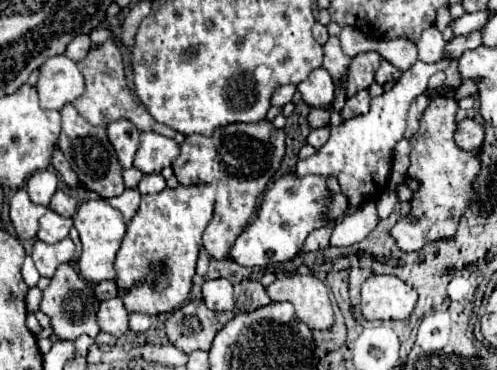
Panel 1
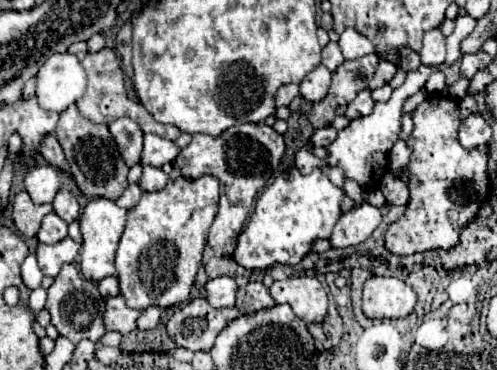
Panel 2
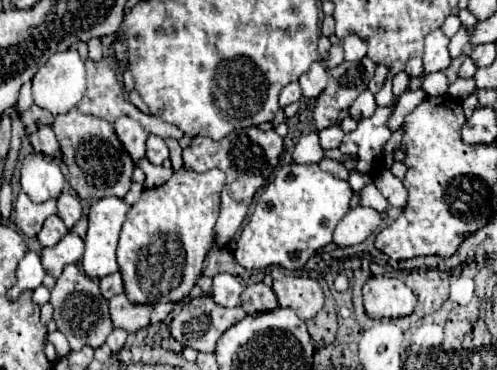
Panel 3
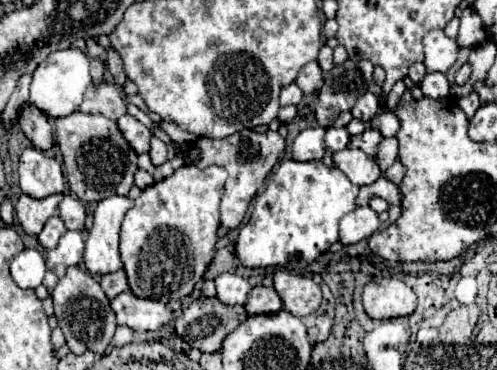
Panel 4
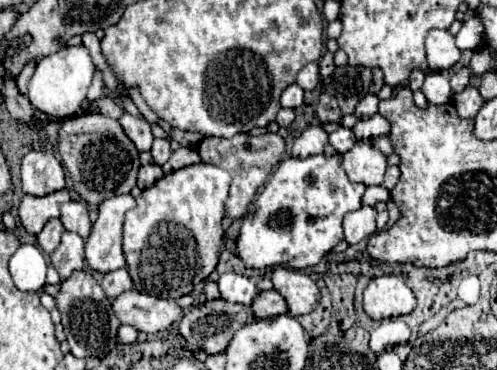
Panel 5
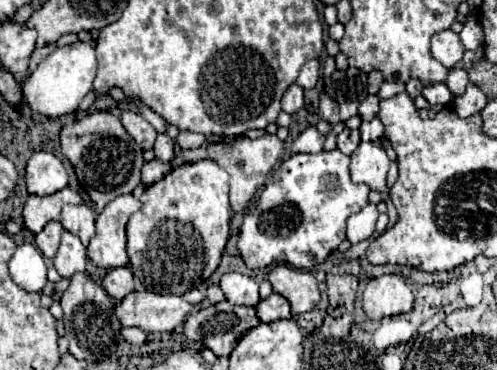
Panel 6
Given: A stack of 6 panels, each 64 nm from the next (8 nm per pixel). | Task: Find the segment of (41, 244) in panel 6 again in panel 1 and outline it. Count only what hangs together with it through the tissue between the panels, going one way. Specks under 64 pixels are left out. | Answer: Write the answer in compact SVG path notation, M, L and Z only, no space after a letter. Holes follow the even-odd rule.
M48 208L46 214L40 218L38 238L48 242L48 244L54 244L54 242L64 240L68 236L70 228L72 228L72 218L64 218Z

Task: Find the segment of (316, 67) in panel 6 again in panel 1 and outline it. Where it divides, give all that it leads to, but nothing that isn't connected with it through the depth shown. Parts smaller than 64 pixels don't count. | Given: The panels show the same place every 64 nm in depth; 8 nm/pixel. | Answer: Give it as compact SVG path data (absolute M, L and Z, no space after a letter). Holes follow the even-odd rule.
M316 68L300 86L302 100L312 108L330 108L334 100L334 82L324 68Z

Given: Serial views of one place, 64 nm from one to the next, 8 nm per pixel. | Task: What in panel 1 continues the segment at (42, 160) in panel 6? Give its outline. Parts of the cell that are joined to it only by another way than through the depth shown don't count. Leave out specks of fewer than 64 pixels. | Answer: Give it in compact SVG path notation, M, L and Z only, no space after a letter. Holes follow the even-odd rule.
M38 170L28 180L28 194L34 204L48 206L56 190L58 190L58 174L54 170Z

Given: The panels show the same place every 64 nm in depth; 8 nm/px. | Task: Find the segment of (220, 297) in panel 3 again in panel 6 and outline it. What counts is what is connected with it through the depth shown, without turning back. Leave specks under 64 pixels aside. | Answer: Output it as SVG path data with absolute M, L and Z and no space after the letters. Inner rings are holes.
M228 272L220 280L220 288L230 304L244 304L244 306L256 306L260 302L258 296L258 284L240 272Z

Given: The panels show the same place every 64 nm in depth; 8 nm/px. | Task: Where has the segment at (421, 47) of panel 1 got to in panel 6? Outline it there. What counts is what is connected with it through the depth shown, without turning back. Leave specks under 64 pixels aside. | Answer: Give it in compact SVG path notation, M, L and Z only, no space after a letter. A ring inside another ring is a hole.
M452 30L436 32L436 36L432 36L432 40L430 40L430 52L432 52L432 58L438 60L448 70L454 68L464 56L464 48L460 44L460 38Z

